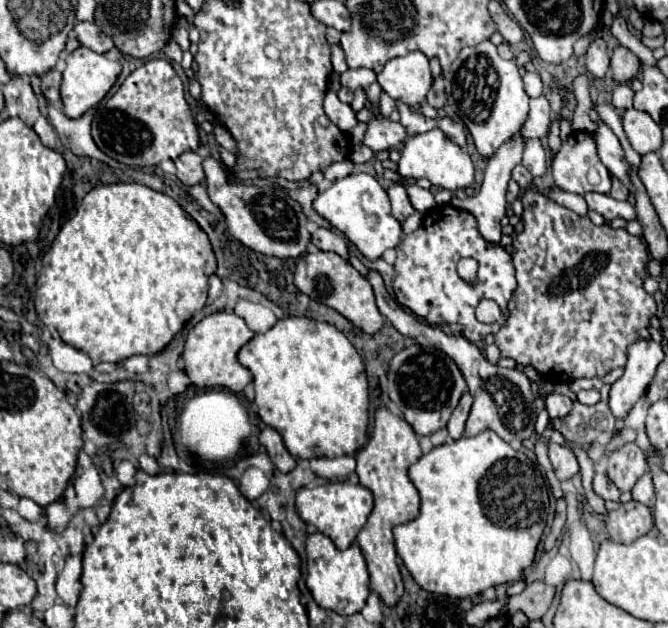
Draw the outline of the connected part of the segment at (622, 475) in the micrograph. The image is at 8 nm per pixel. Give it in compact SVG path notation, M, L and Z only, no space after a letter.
M636 443L624 445L608 459L608 477L620 491L630 491L646 471L646 455Z

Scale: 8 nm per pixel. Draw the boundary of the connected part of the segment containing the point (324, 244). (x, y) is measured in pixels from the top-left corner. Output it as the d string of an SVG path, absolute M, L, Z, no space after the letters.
M322 227L316 229L312 233L312 243L318 245L318 249L322 249L322 251L334 251L342 257L348 257L348 247L346 247L344 239L330 229L322 229Z

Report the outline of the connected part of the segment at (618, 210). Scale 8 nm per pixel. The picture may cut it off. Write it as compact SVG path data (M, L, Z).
M586 193L584 199L588 203L588 209L596 211L598 215L602 215L608 221L612 221L616 217L622 217L622 219L628 219L628 221L636 219L636 211L628 201L616 201L610 195L604 195L604 193Z

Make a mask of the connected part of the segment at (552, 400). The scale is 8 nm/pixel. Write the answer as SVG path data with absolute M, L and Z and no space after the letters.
M550 393L546 397L546 411L552 419L560 419L560 417L568 417L568 413L572 411L572 405L574 401L566 395L556 395L556 393Z

